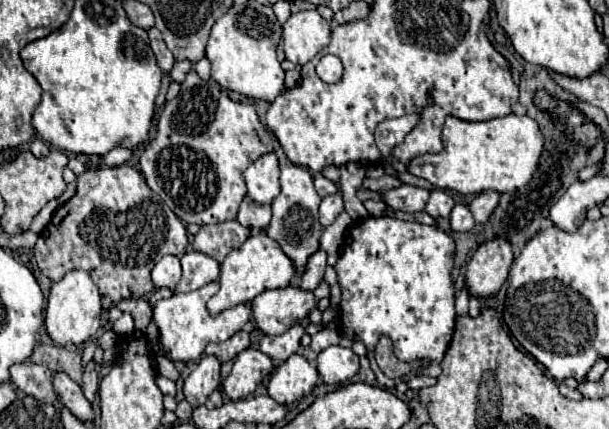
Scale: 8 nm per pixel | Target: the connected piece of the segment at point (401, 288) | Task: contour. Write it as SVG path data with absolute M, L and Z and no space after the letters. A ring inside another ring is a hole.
M368 217L364 221L358 221L350 227L344 247L340 253L338 263L334 265L342 289L342 301L340 301L340 333L346 335L352 341L362 341L368 349L368 359L372 365L372 371L376 373L378 385L386 389L394 389L398 381L408 382L416 375L440 375L440 361L450 345L452 333L454 333L454 281L450 277L454 267L454 241L448 233L440 231L434 225L422 225L422 223L408 223L394 217ZM382 335L388 335L394 341L394 355L398 361L426 361L428 365L420 367L420 370L403 376L398 381L388 379L380 367L374 361L374 347Z

